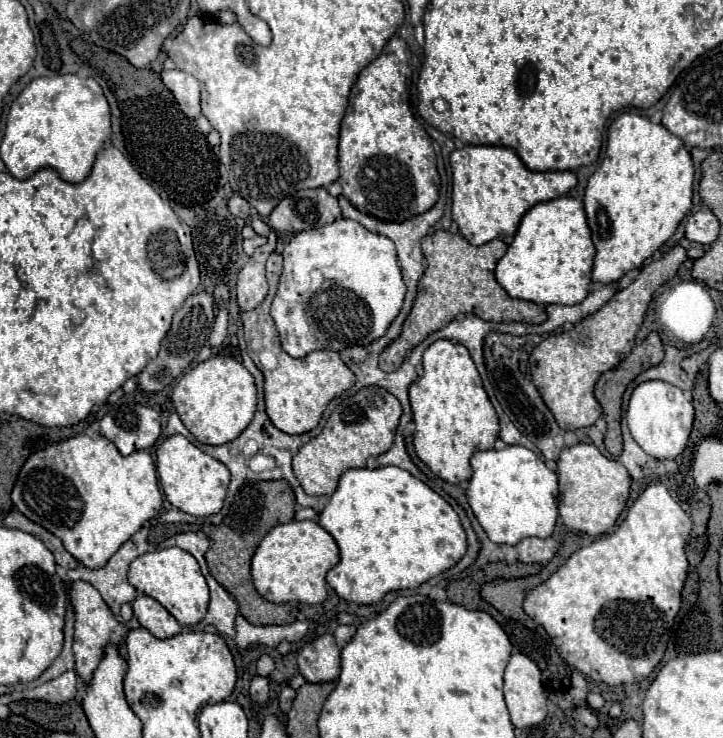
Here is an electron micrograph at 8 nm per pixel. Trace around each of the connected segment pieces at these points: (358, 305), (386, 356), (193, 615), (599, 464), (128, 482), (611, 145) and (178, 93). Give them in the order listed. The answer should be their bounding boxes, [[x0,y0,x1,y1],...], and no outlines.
[[271,219,405,357],[379,231,547,371],[127,547,209,627],[555,443,633,540],[11,433,163,569],[583,113,693,285],[161,69,201,119]]

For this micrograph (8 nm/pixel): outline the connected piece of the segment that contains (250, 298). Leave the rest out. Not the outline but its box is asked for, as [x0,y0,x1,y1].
[237,233,277,311]

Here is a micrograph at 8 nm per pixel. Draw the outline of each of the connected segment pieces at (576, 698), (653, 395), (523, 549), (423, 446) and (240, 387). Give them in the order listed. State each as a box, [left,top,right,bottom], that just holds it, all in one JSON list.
[[569,671,587,707],[627,381,694,459],[515,537,557,563],[409,339,499,483],[173,357,257,445]]

